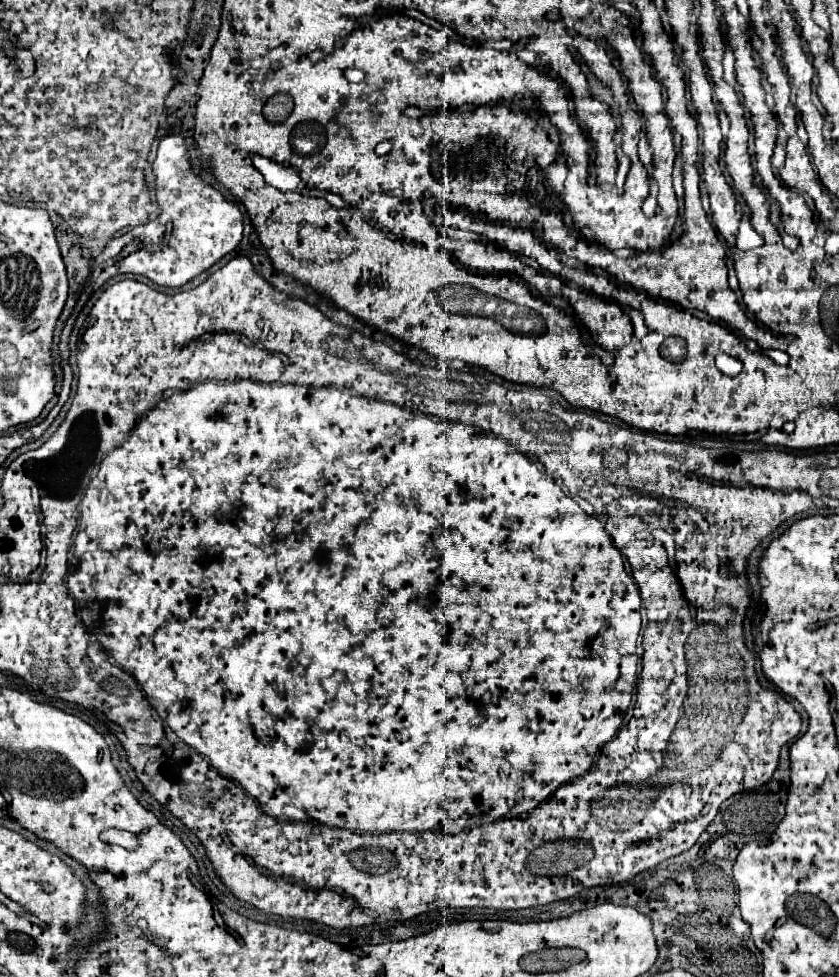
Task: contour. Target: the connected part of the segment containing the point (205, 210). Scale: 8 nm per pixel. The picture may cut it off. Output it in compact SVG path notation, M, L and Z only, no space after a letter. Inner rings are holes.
M180 133L166 135L160 141L152 169L156 175L156 199L162 207L162 215L148 225L134 227L106 245L100 257L94 259L88 277L88 285L94 291L114 275L122 273L142 275L160 287L182 287L218 263L242 241L244 217L238 203L228 201L220 191L204 183L192 171L188 149Z

